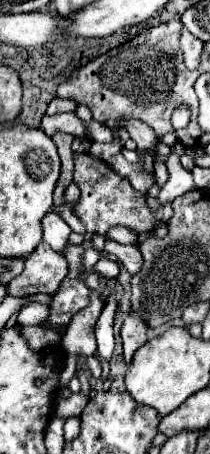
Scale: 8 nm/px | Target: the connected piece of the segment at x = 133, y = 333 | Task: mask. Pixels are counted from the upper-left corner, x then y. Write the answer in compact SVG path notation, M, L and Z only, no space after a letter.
M128 315L120 327L120 335L122 335L122 345L124 345L124 359L126 363L130 363L134 351L148 341L146 323L142 319L136 319L136 315Z

